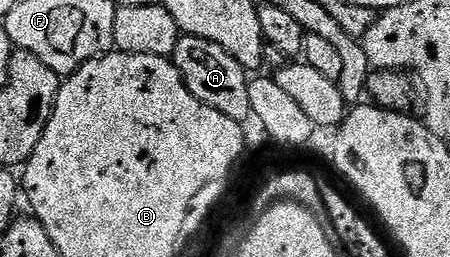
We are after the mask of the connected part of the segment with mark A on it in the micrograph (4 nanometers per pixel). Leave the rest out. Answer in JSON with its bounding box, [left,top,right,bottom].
[171,35,252,123]

